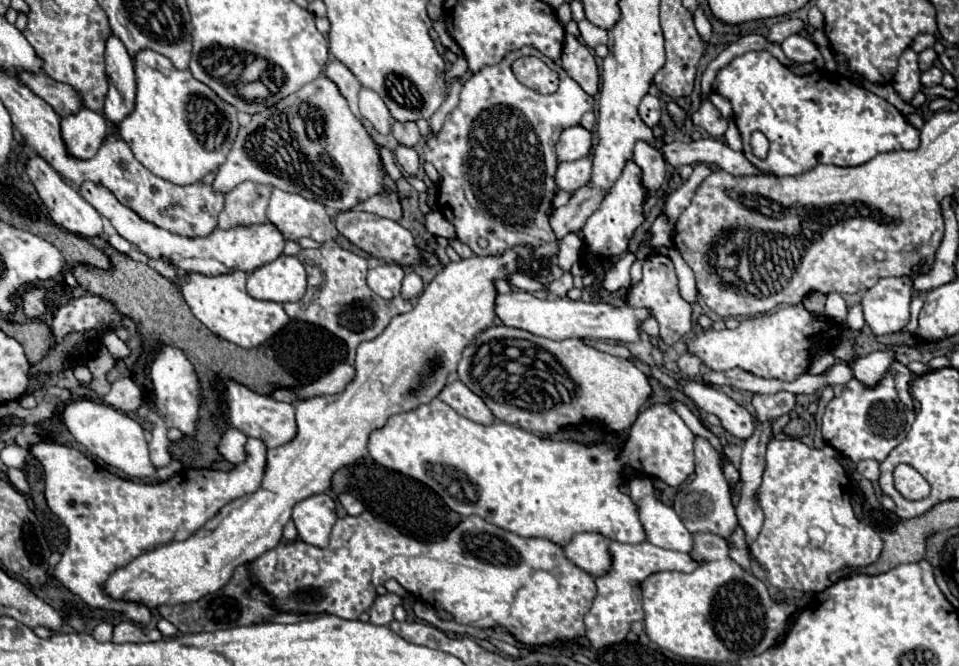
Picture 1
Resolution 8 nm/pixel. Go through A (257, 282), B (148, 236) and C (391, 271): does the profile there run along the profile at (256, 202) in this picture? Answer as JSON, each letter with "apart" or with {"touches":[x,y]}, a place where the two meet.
{"A":"apart","B":{"touches":[241,226]},"C":"apart"}

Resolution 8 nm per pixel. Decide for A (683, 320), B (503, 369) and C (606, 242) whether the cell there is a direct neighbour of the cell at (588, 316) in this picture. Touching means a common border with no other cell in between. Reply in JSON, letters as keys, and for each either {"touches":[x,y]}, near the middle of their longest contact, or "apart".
{"A":{"touches":[641,307]},"B":{"touches":[538,335]},"C":"apart"}

